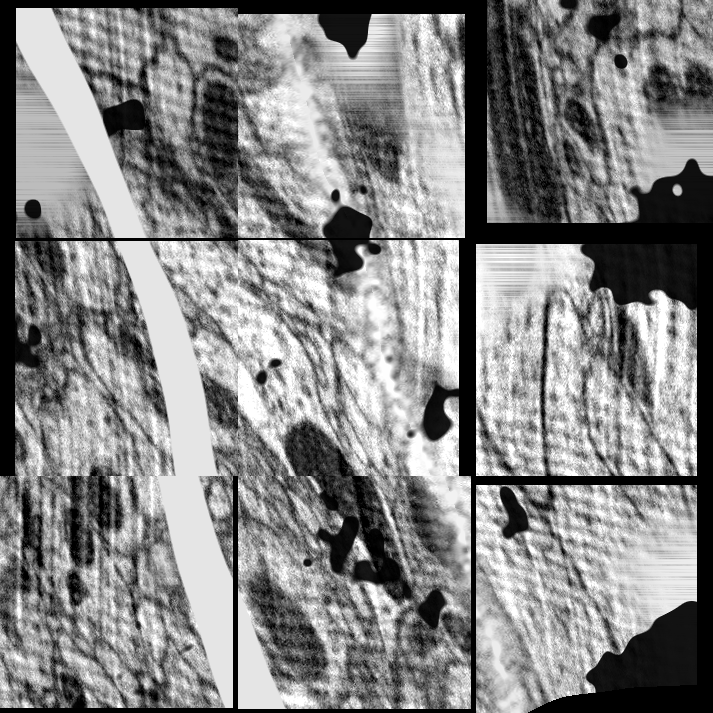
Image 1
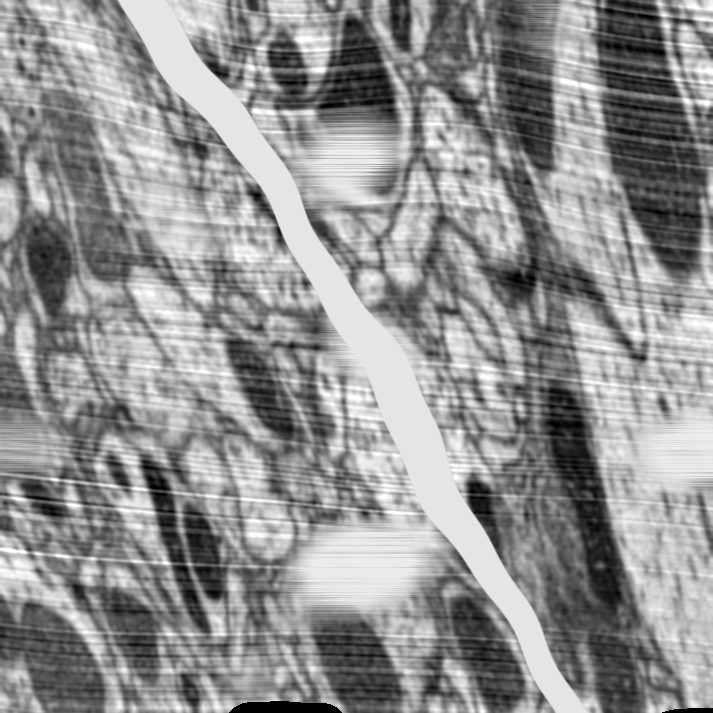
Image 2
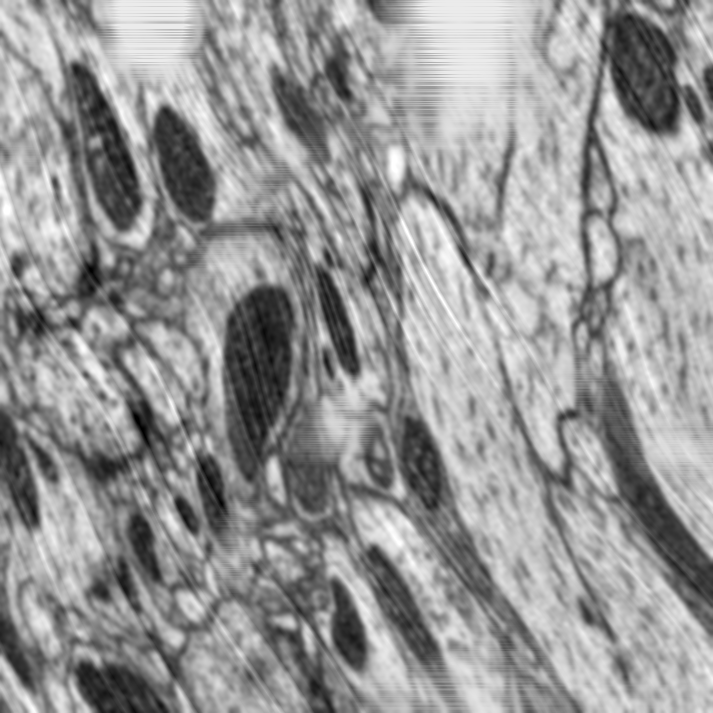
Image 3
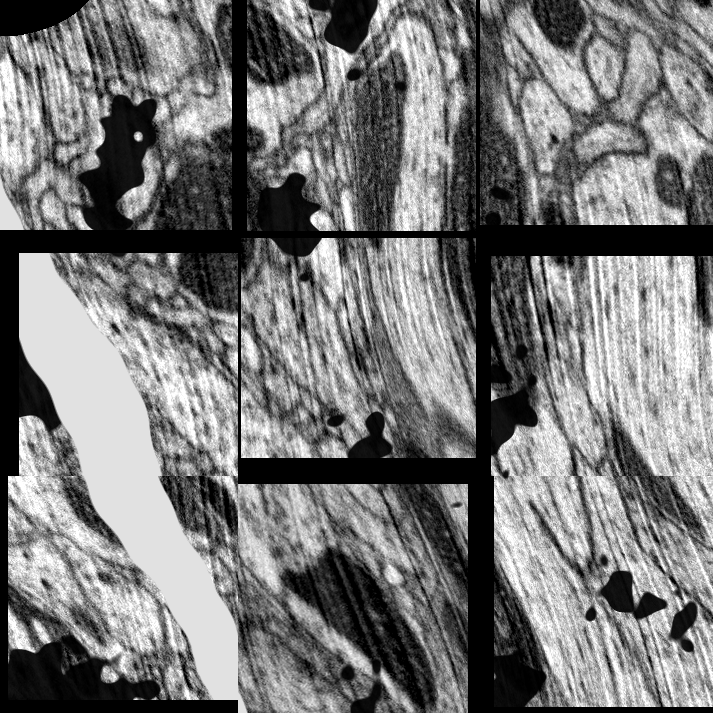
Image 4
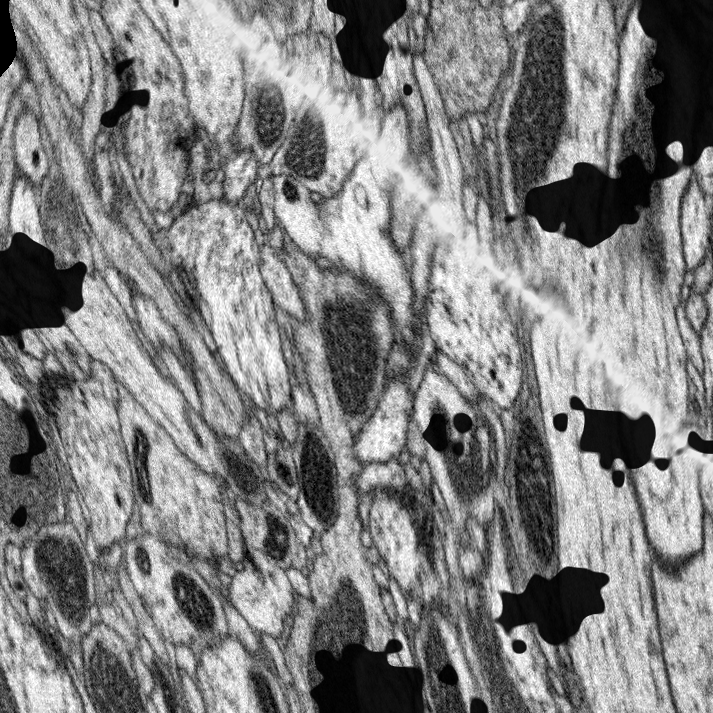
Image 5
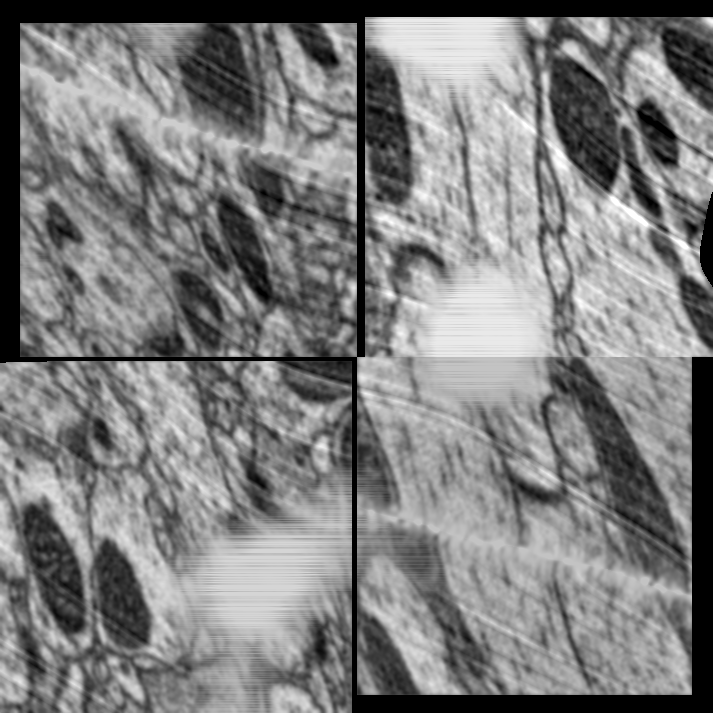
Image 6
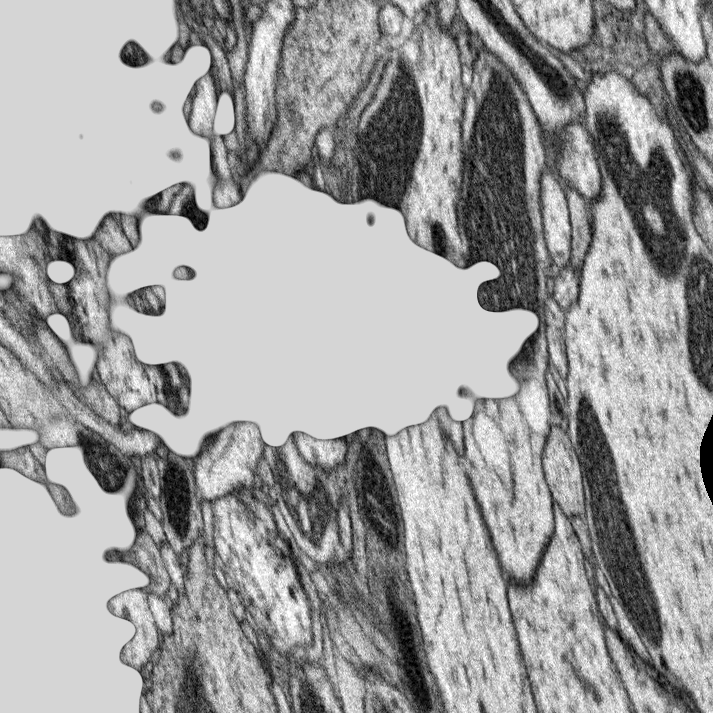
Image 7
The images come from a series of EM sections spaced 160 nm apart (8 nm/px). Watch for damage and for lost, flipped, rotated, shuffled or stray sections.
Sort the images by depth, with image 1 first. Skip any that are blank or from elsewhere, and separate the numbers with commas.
1, 4, 2, 7, 5, 6, 3

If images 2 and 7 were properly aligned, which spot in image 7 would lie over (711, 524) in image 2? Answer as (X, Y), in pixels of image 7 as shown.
(519, 658)

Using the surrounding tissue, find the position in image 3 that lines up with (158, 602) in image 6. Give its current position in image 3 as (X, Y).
(205, 159)

